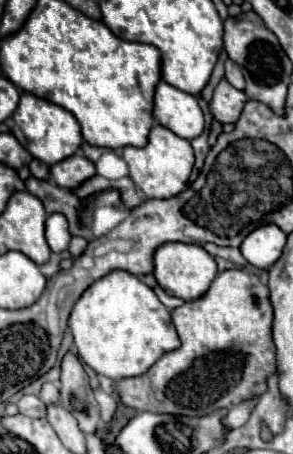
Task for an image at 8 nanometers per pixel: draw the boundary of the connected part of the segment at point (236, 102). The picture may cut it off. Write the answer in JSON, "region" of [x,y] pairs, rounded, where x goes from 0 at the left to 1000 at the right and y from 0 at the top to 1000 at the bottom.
{"region":[[[758,172],[751,185],[730,194],[730,211],[717,225],[730,264],[744,264],[758,273],[799,273],[826,247],[833,225],[840,225],[833,203],[805,198],[799,189],[785,189],[785,181],[771,181]]]}

